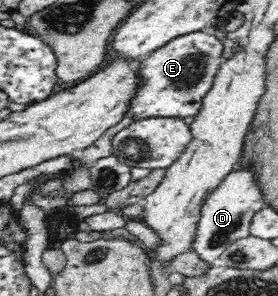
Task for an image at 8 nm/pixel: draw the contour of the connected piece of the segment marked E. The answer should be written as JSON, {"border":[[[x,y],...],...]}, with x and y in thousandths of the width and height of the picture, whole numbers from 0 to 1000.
{"border":[[[766,105],[687,108],[608,135],[500,213],[525,284],[496,304],[453,395],[475,405],[525,395],[662,395],[709,385],[730,324],[766,287],[806,189],[806,155]]]}

